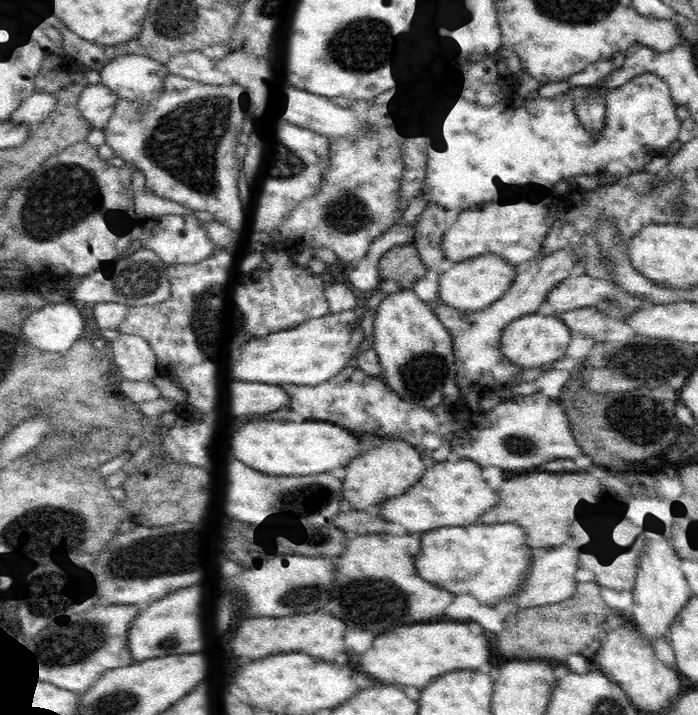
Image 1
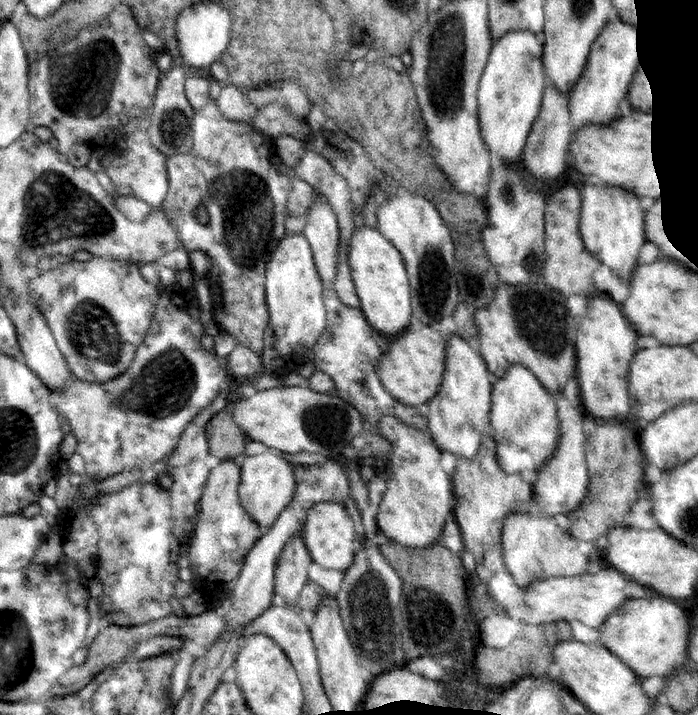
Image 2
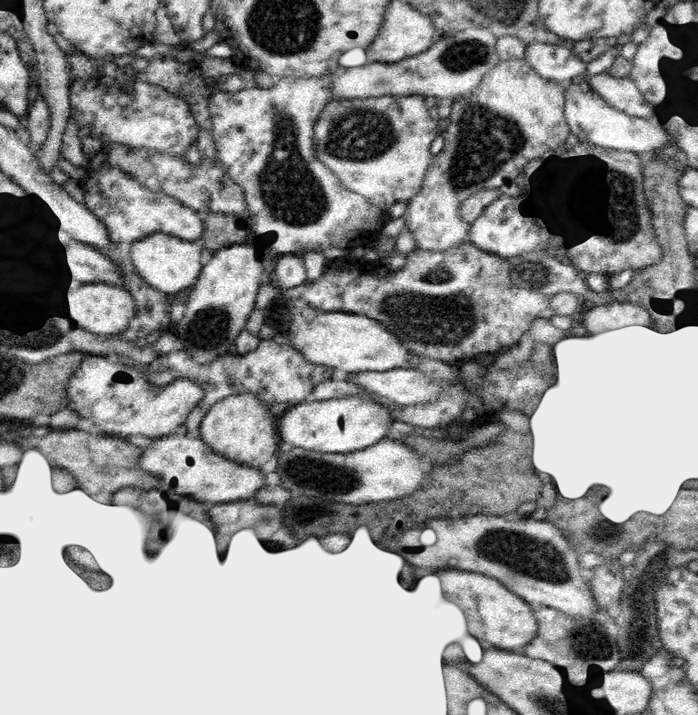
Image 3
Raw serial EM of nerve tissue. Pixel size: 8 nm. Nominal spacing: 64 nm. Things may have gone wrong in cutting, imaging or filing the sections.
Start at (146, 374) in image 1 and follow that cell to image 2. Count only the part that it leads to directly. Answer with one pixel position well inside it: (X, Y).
(233, 104)

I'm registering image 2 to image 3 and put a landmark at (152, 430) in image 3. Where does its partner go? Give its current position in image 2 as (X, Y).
(434, 449)

